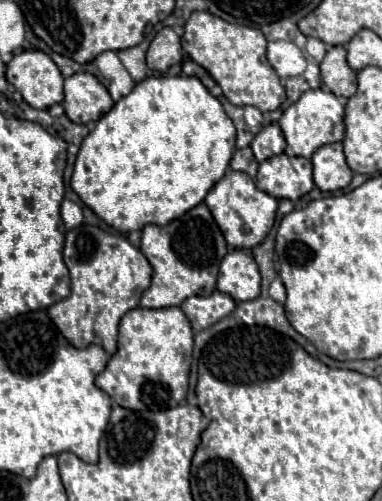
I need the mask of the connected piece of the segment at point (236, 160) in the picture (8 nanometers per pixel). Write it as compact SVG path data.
M241 148L241 150L235 150L233 160L231 160L231 168L233 170L239 170L239 172L245 172L251 178L255 178L257 168L259 168L259 162L255 160L251 148Z

